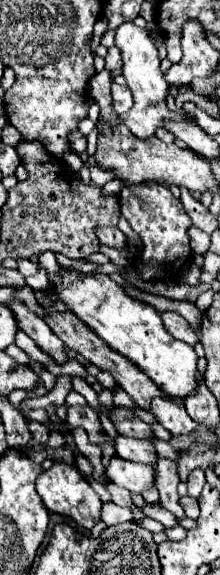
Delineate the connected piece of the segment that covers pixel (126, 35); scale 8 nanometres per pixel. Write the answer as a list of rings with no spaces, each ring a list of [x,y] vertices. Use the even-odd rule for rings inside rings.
[[[128,21],[128,23],[124,23],[116,29],[114,45],[120,47],[120,55],[122,55],[122,61],[124,61],[122,73],[128,81],[132,95],[134,95],[134,107],[124,117],[120,117],[122,123],[140,139],[150,139],[156,133],[156,129],[162,125],[162,121],[192,123],[190,119],[186,119],[186,116],[170,111],[168,105],[166,105],[166,95],[170,93],[170,85],[166,83],[164,73],[160,71],[158,49],[156,49],[150,33],[146,29],[136,27],[132,21]]]

